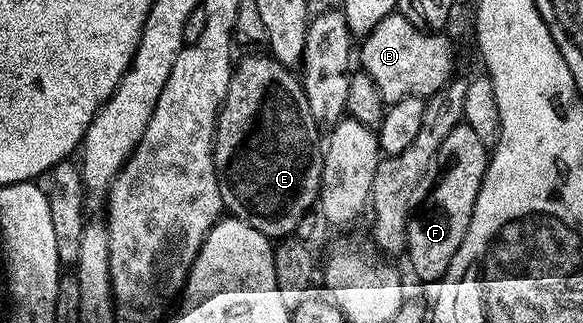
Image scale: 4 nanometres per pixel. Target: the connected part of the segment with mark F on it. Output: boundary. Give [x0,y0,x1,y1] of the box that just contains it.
[406,124,489,283]

